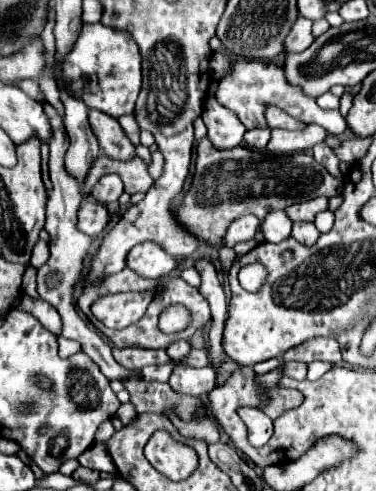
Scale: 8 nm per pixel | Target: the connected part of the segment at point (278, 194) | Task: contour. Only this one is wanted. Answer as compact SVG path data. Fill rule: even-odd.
M205 137L197 143L195 177L183 203L175 209L177 219L199 239L217 247L231 219L253 213L263 219L269 211L285 209L297 201L315 199L317 195L335 197L341 193L341 179L335 179L309 153L271 155L237 145L233 149L217 149Z

